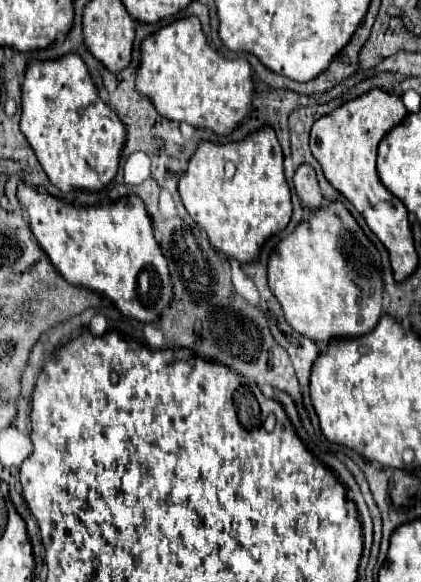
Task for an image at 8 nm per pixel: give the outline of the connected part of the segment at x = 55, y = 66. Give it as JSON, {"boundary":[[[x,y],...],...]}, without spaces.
{"boundary":[[[68,53],[56,61],[30,61],[22,83],[20,129],[32,145],[48,179],[64,193],[72,189],[100,191],[118,171],[126,127],[98,97],[84,61]]]}

